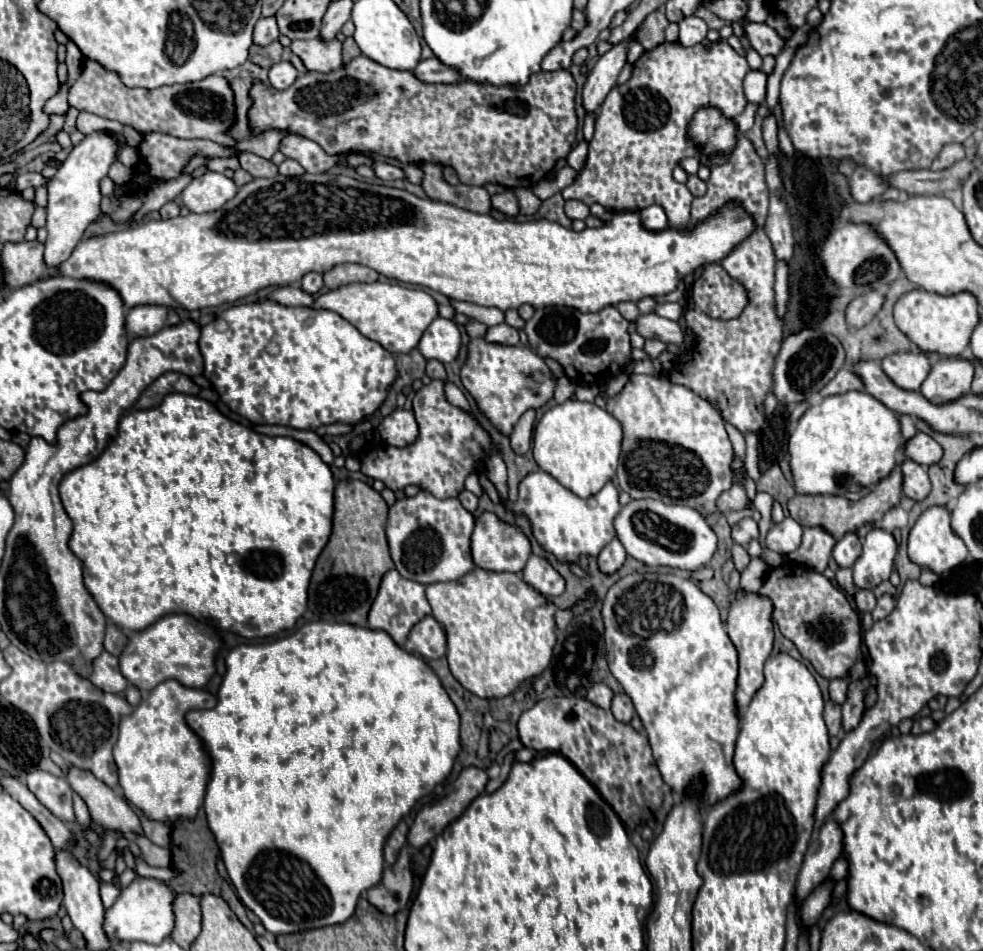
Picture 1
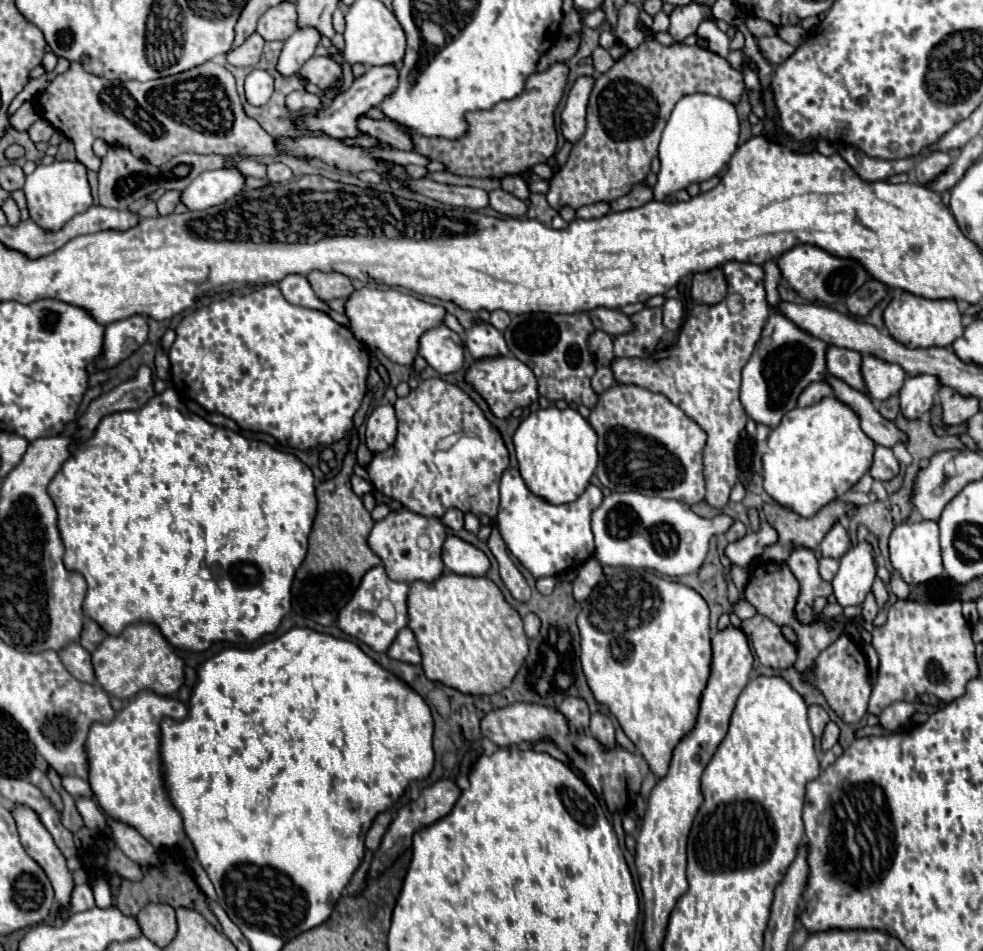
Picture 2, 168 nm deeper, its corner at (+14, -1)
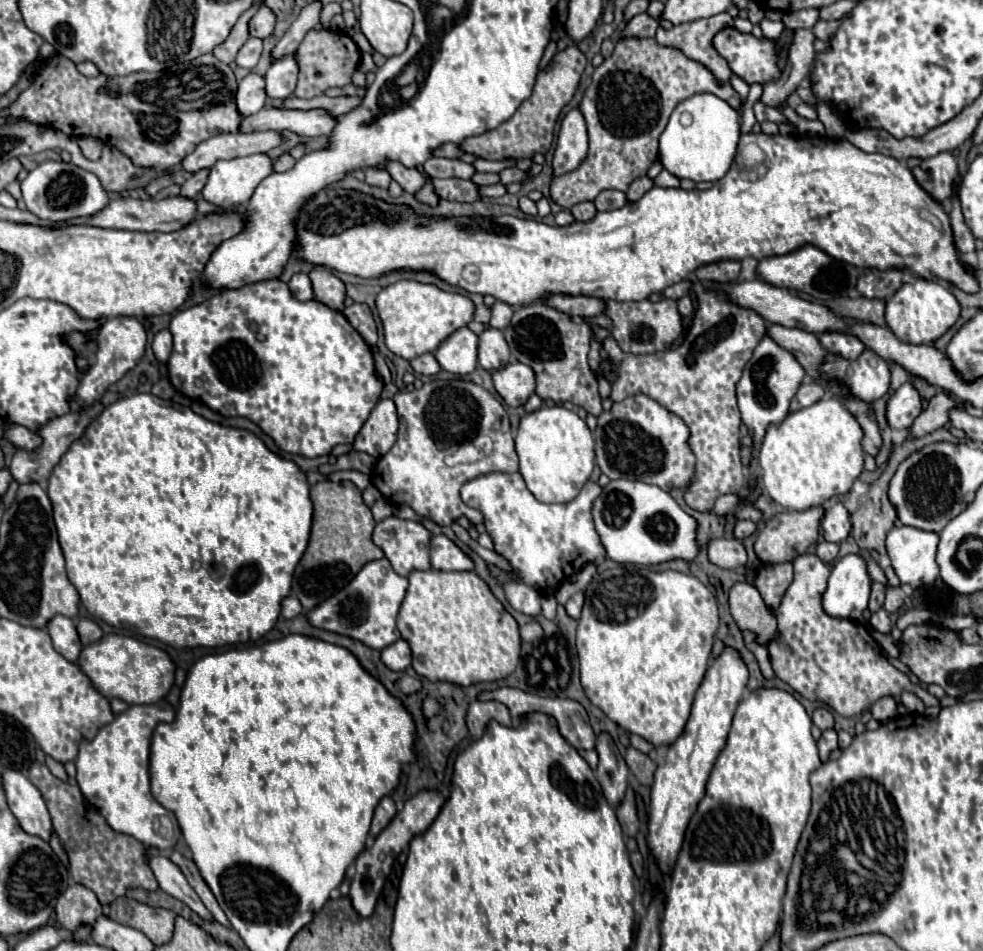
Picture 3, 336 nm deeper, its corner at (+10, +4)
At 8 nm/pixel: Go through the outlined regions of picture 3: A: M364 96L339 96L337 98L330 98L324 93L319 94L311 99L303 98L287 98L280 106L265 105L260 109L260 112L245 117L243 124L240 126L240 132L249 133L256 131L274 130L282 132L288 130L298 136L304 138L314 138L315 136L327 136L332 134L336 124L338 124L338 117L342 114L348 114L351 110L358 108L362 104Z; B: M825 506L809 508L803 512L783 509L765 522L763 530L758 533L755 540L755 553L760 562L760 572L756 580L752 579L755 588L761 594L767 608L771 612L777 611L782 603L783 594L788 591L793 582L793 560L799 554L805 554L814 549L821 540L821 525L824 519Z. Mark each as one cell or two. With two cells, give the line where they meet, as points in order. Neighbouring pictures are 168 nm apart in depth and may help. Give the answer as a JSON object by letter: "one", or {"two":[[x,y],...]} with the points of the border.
{"A":{"two":[[280,106],[294,108],[323,107],[336,116]]},"B":{"two":[[792,563],[781,561],[776,563],[763,562],[760,564]]}}

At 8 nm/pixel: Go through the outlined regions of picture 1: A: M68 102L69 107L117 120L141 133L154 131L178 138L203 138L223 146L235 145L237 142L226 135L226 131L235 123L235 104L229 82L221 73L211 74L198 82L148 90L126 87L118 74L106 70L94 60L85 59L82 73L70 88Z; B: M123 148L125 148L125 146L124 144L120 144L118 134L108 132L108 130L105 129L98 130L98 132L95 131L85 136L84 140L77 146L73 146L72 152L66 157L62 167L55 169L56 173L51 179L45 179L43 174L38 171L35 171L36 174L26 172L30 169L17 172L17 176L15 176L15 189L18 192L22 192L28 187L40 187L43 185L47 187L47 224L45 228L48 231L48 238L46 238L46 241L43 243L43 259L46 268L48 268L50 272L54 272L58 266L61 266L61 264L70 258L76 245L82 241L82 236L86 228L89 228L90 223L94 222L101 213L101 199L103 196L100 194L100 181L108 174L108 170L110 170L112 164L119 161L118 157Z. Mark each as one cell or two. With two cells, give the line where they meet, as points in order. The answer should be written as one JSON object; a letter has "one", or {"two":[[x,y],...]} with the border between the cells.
{"A":"one","B":"one"}

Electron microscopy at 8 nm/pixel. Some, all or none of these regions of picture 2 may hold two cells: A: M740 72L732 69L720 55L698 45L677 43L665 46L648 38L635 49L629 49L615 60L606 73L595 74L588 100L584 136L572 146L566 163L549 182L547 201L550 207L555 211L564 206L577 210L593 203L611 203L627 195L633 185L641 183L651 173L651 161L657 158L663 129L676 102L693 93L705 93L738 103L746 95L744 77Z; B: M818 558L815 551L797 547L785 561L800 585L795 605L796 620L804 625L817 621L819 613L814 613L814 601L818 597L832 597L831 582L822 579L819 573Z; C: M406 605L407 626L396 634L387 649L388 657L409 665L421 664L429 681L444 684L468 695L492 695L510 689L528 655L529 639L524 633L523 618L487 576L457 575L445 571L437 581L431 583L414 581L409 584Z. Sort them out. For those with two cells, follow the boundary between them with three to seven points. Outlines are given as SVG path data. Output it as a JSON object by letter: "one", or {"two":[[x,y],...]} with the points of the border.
{"A":"one","B":"one","C":{"two":[[407,625],[417,644],[421,663]]}}

